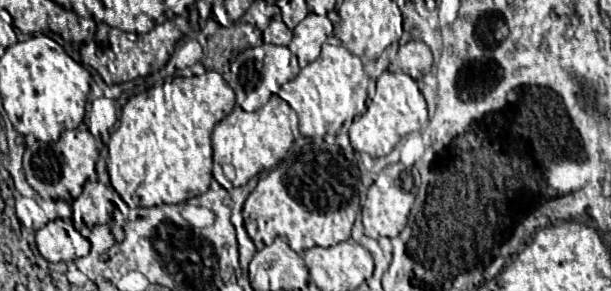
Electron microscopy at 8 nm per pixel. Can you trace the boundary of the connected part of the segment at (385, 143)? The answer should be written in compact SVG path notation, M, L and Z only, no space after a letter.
M384 71L376 81L376 95L368 103L368 111L354 119L350 127L350 141L354 151L370 153L372 157L388 155L396 143L412 131L418 131L422 123L428 121L426 101L416 85L416 81L406 73Z

